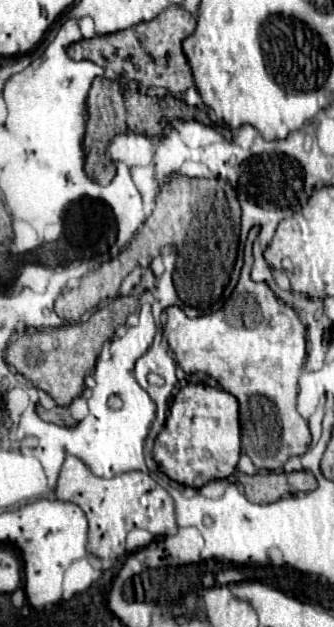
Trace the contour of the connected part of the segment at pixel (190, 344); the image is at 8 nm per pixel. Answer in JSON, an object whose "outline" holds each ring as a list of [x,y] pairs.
{"outline":[[[249,240],[245,248],[241,280],[222,308],[209,316],[187,318],[181,308],[171,306],[167,308],[165,334],[167,334],[171,350],[175,352],[177,364],[185,372],[189,374],[205,372],[213,376],[221,384],[223,390],[231,392],[239,400],[241,442],[243,442],[245,454],[253,460],[253,464],[261,470],[281,470],[289,458],[301,456],[311,442],[307,420],[301,418],[295,406],[295,398],[299,392],[297,380],[301,376],[303,362],[305,362],[305,326],[301,324],[293,308],[289,308],[287,304],[275,298],[267,282],[253,282],[249,278],[251,264],[253,264],[253,256],[251,256],[251,240]]]}

